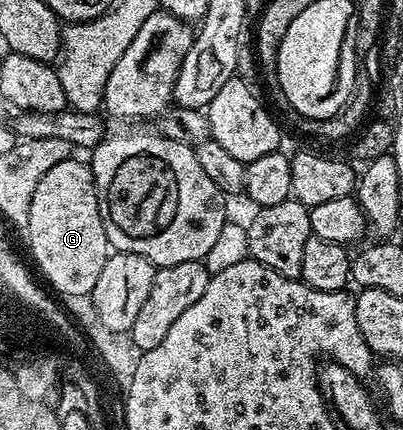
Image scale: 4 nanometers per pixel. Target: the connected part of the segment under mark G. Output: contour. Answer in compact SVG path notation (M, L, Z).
M76 160L60 162L43 175L30 203L26 234L39 276L61 298L87 298L94 283L98 283L98 275L102 275L102 267L110 255L106 227L102 227L102 215L98 211L98 195L91 168L85 162L83 165Z

